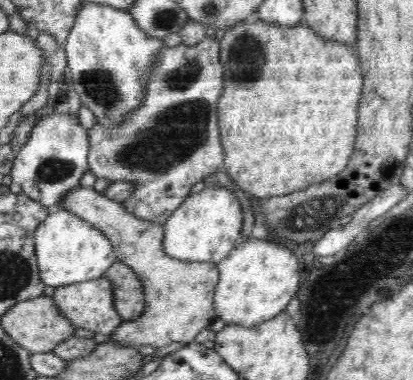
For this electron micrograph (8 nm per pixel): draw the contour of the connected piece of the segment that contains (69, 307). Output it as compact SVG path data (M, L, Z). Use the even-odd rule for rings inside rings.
M107 275L89 279L87 282L59 286L54 290L52 298L61 307L61 311L75 323L75 328L110 335L123 322L123 318L116 311L113 282Z

